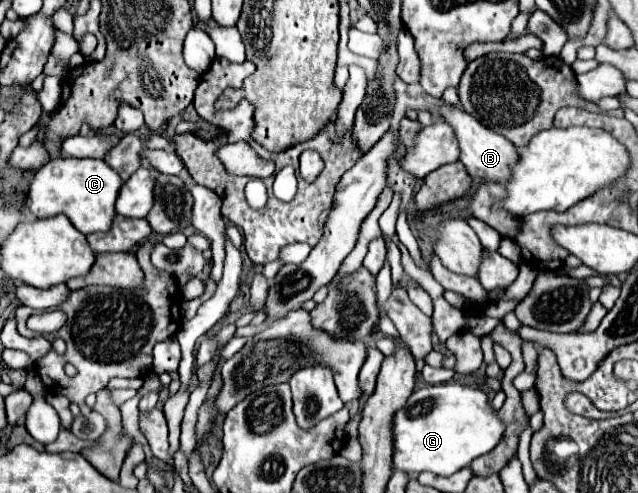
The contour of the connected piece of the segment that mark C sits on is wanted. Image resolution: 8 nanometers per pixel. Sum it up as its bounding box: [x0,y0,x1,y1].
[27,157,123,235]

